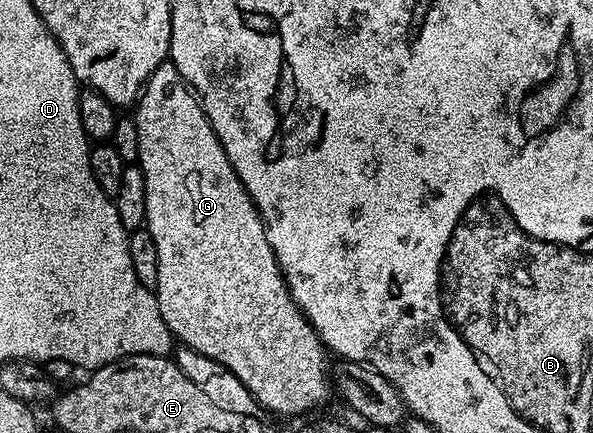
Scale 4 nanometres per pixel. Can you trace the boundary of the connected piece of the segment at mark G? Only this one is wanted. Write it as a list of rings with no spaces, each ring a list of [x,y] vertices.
[[[165,63],[150,75],[150,79],[144,84],[140,96],[135,102],[134,120],[138,133],[138,164],[144,182],[146,183],[146,228],[148,234],[154,239],[154,247],[158,247],[158,283],[155,287],[156,302],[162,311],[162,319],[166,319],[166,327],[172,332],[173,338],[180,345],[189,345],[194,351],[222,363],[250,392],[256,396],[256,401],[265,410],[272,413],[281,413],[284,417],[292,417],[295,413],[308,413],[315,405],[320,405],[330,393],[330,364],[328,365],[329,350],[325,349],[320,341],[320,336],[314,331],[314,327],[304,318],[304,313],[294,303],[294,299],[288,290],[288,284],[284,282],[284,276],[280,270],[278,259],[270,247],[270,239],[264,230],[264,220],[256,210],[256,204],[250,199],[244,184],[238,179],[230,159],[226,159],[226,151],[214,135],[214,127],[210,127],[208,117],[204,114],[203,107],[195,93],[188,87],[184,76],[176,70],[175,65]]]

